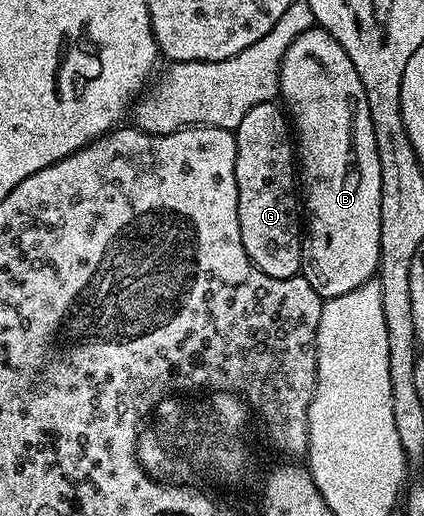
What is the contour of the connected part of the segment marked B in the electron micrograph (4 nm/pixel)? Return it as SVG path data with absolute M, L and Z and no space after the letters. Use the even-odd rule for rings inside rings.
M319 26L308 28L303 34L287 46L287 54L283 54L283 62L277 79L280 99L283 101L284 111L291 121L292 131L295 133L295 152L299 157L299 184L303 189L303 239L301 241L301 271L300 275L319 293L322 298L338 296L339 294L351 294L359 286L363 286L369 280L374 279L379 266L379 206L381 205L381 167L379 166L379 154L375 150L375 130L371 126L371 110L367 106L367 94L363 90L363 82L359 82L359 73L355 70L351 58L347 58L347 50L327 34Z

